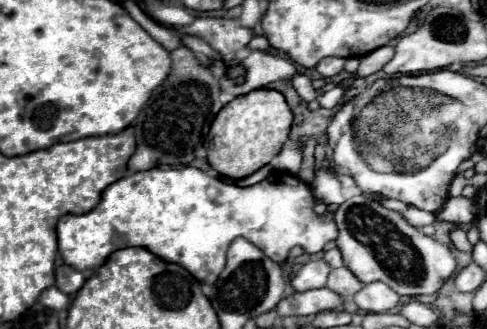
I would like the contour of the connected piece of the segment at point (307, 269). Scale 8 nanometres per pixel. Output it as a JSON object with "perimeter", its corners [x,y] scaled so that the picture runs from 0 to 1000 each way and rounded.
{"perimeter":[[[637,790],[612,821],[612,833],[600,845],[595,863],[608,888],[628,888],[641,875],[665,875],[678,821],[682,815],[665,790]]]}

